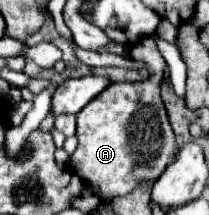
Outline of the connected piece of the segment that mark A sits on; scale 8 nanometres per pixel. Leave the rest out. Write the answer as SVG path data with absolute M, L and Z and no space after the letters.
M153 39L133 45L129 54L146 64L149 79L141 83L111 83L77 115L79 145L71 155L71 167L77 175L83 175L89 185L101 189L101 199L127 195L141 181L155 181L177 153L175 135L161 99L165 59Z

